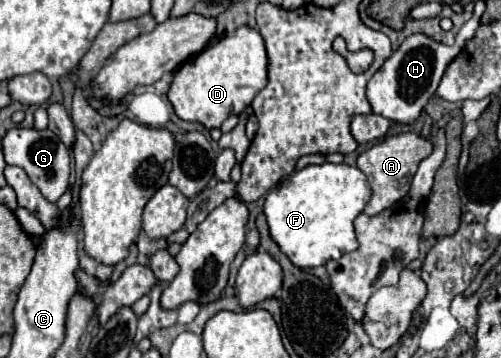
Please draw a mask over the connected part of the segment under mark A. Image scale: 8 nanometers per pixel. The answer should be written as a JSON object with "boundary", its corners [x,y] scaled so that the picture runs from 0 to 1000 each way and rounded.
{"boundary":[[[798,372],[798,377],[782,377],[770,383],[766,394],[743,405],[739,416],[731,416],[727,427],[719,427],[715,439],[715,472],[735,494],[735,511],[743,522],[743,550],[727,584],[731,601],[754,601],[758,589],[782,578],[790,561],[798,561],[822,511],[822,494],[830,483],[830,461],[854,439],[854,427],[862,427],[866,405],[830,372]]]}

